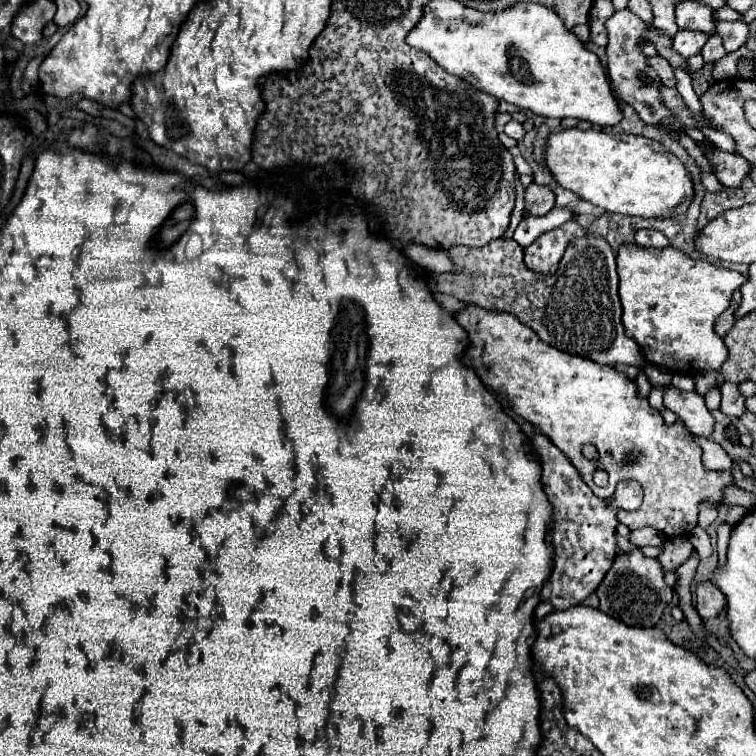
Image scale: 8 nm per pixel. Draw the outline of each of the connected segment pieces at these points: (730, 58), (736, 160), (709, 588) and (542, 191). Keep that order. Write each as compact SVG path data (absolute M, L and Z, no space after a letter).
M743 46L738 49L738 52L726 54L720 62L716 62L716 64L714 64L714 70L712 70L714 80L726 80L726 78L734 78L734 76L738 76L738 60L744 57L745 54L753 53Z
M716 146L704 154L708 156L710 164L716 168L714 174L724 186L728 186L728 188L740 188L742 186L742 180L750 172L750 166L752 166L750 162L746 162L740 154L722 152Z
M702 582L696 592L696 610L702 618L716 618L726 606L724 594L712 584L712 582Z
M532 182L526 188L526 216L544 216L554 208L554 192L550 190L550 186L542 186Z

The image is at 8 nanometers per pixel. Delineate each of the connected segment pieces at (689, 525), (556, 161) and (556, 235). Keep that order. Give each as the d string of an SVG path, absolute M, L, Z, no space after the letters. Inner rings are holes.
M468 306L460 314L456 314L458 324L468 332L472 346L466 350L464 362L472 366L478 376L482 378L484 386L494 390L500 398L508 400L514 406L514 412L522 416L524 420L532 422L544 436L548 436L576 466L582 480L592 488L592 492L598 498L610 498L614 494L614 488L620 480L638 480L644 490L642 506L634 512L618 510L618 520L626 524L628 528L656 528L660 534L666 536L690 536L692 530L698 524L698 512L700 504L706 502L710 506L722 504L726 486L734 484L734 478L730 472L722 470L706 470L702 464L702 448L690 438L690 432L682 426L682 422L674 422L672 426L666 426L660 410L652 408L646 398L638 396L638 386L634 380L626 378L622 372L618 372L614 366L598 366L598 362L590 362L588 358L578 358L566 352L560 352L548 344L544 344L534 330L518 322L514 314L500 314L490 312L480 306ZM586 444L592 444L600 460L590 460L584 456L582 448ZM630 450L638 450L642 456L638 464L620 464L622 456ZM596 468L604 468L610 476L610 484L606 488L598 488L592 482L592 474Z
M578 128L554 132L548 138L546 166L564 188L606 212L640 218L666 218L672 216L670 212L686 198L694 196L692 176L684 164L660 142L646 136Z
M566 222L554 230L540 234L528 248L524 248L524 262L530 270L540 274L554 274L570 238L586 236L588 230L578 222Z

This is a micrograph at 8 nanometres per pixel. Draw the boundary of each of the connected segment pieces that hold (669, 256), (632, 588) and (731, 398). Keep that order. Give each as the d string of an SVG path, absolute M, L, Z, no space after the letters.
M624 244L618 252L618 276L620 276L620 302L622 302L622 324L626 336L634 338L642 348L642 354L648 362L662 366L678 374L692 374L704 370L720 372L722 364L728 358L728 348L722 337L714 332L716 318L730 306L734 290L738 290L746 276L734 270L714 266L706 260L692 260L678 248L640 248L636 244Z
M630 548L614 558L610 572L596 590L600 598L600 610L628 626L652 628L660 622L666 606L670 604L674 590L664 582L664 570L656 558L646 558L640 548Z
M722 382L720 384L720 390L722 390L722 406L720 410L726 414L726 416L742 416L746 406L744 406L744 396L740 394L738 390L738 384L732 384L732 382Z

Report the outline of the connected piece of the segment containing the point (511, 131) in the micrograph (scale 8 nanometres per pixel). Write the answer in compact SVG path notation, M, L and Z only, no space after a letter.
M510 120L510 122L504 126L504 132L506 132L510 138L514 138L514 140L522 140L524 134L526 134L526 130L522 128L522 124L516 122L516 120Z

